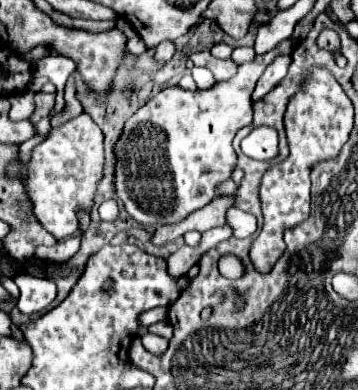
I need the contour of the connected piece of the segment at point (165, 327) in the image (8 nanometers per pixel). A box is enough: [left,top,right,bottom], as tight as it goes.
[149,321,173,339]

